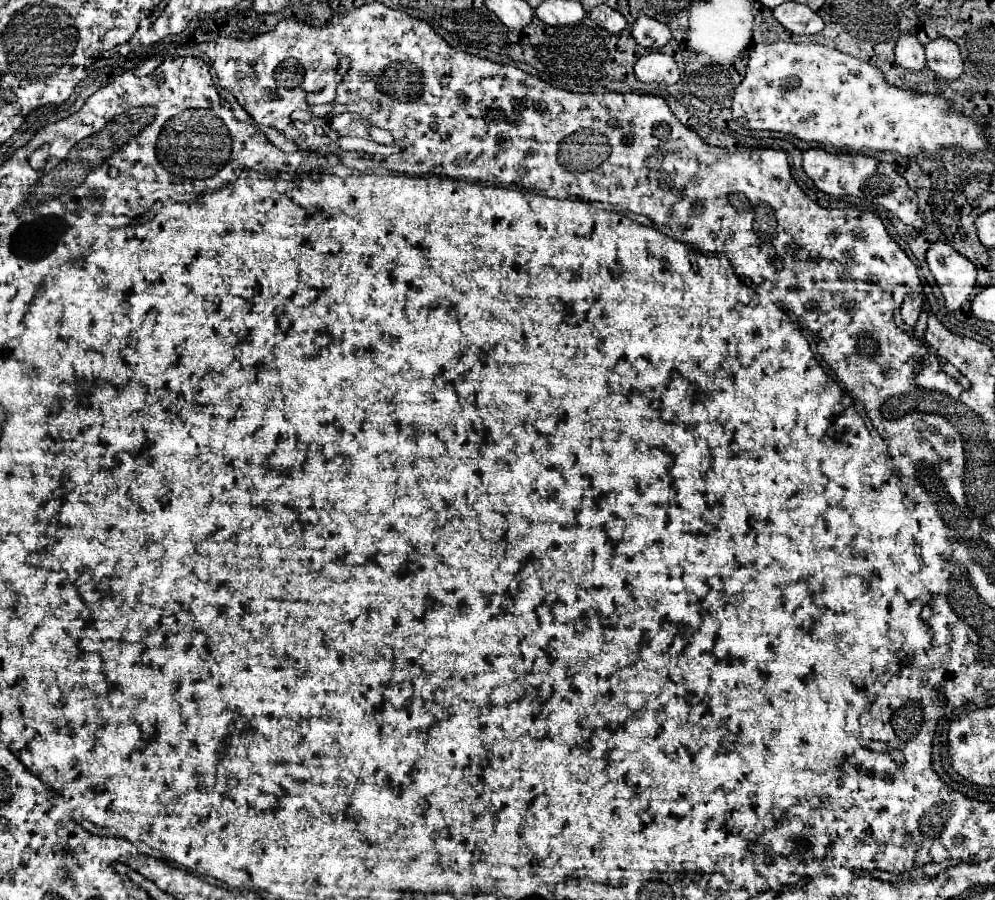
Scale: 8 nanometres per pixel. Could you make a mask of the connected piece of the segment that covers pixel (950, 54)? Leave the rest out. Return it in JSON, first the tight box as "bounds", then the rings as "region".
{"bounds":[925,38,963,80],"region":[[[947,38],[933,40],[925,46],[927,68],[945,80],[955,80],[963,74],[963,60],[957,44]]]}

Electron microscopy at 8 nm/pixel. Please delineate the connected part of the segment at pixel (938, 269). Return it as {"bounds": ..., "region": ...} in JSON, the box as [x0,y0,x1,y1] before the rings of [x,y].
{"bounds":[927,242,977,312],"region":[[[935,242],[927,250],[927,266],[941,288],[945,298],[945,308],[949,312],[961,308],[961,304],[969,298],[975,288],[977,268],[957,250],[953,250],[945,242]]]}

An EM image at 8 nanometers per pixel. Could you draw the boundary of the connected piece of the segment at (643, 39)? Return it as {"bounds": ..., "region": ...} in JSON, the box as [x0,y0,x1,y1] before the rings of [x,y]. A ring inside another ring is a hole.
{"bounds":[631,16,671,50],"region":[[[647,16],[637,18],[637,22],[631,28],[631,34],[639,46],[651,48],[651,50],[661,48],[671,40],[671,30],[665,24]]]}

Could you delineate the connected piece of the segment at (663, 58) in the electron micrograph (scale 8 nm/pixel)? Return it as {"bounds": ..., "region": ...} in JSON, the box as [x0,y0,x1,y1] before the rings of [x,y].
{"bounds":[635,52,679,84],"region":[[[651,52],[641,56],[635,64],[635,78],[641,82],[655,84],[675,84],[679,80],[679,68],[671,54]]]}

